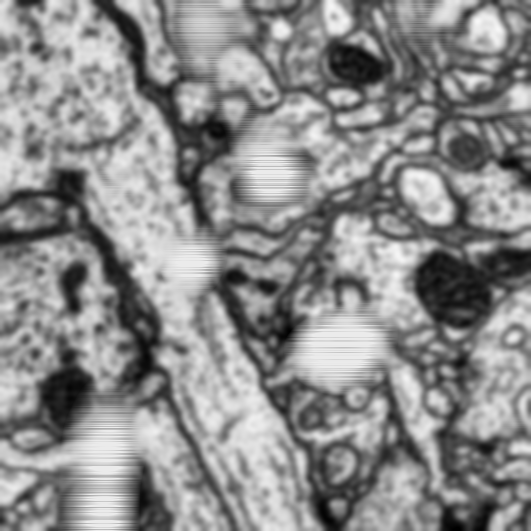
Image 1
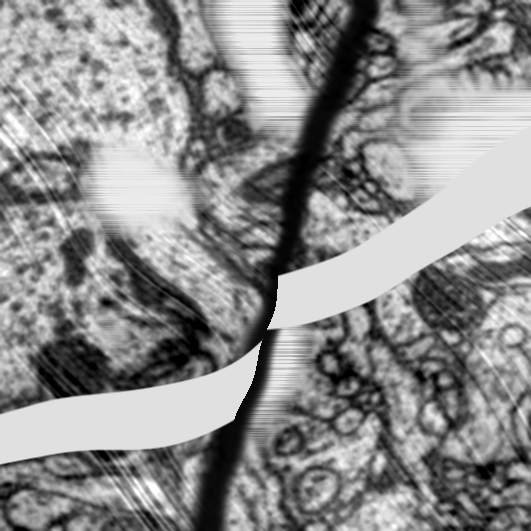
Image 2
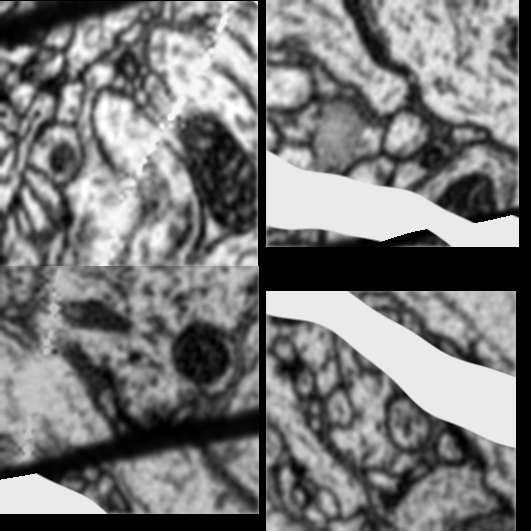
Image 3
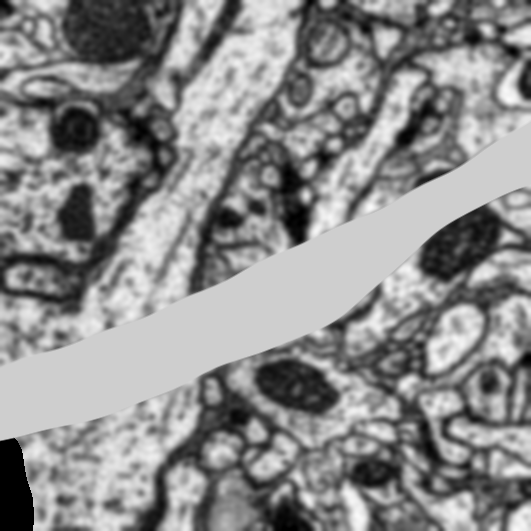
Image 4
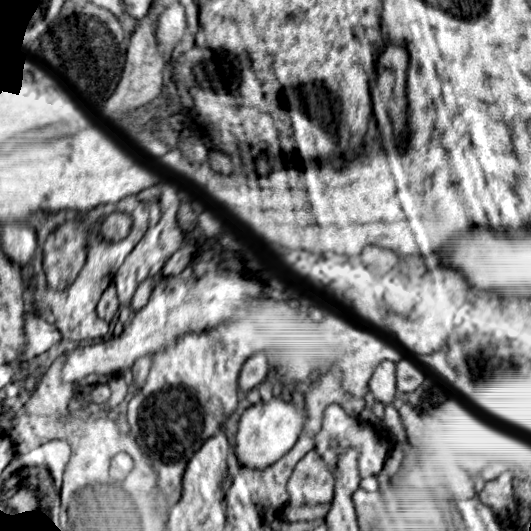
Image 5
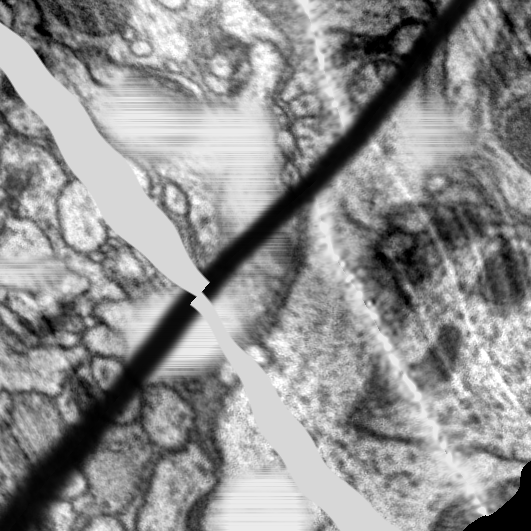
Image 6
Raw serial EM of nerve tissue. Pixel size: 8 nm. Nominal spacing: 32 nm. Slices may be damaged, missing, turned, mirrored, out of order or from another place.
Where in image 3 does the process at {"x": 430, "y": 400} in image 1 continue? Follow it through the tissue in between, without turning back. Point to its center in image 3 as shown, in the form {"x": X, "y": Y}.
{"x": 326, "y": 501}

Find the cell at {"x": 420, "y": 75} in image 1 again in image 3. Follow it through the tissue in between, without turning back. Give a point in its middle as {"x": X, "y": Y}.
{"x": 21, "y": 96}

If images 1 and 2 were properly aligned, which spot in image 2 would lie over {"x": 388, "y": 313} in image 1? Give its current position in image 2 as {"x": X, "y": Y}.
{"x": 392, "y": 329}

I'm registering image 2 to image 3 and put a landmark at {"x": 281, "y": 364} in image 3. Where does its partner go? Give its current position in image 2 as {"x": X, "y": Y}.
{"x": 343, "y": 361}

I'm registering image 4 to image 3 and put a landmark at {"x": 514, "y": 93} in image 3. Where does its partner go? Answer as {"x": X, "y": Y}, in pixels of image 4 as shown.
{"x": 120, "y": 286}

